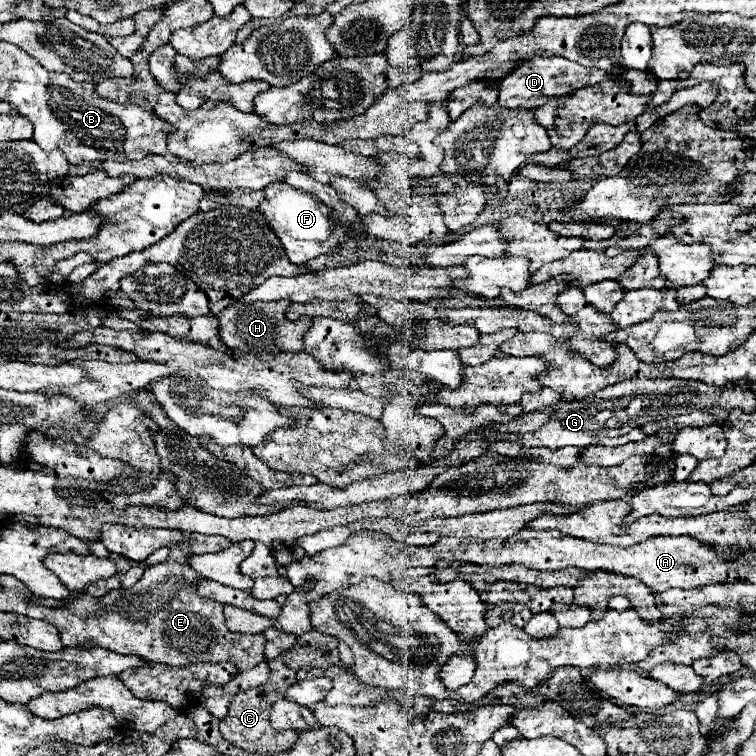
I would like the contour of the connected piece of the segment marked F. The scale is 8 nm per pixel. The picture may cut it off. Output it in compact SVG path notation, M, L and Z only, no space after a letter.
M286 182L268 184L264 188L264 192L266 192L266 198L260 204L260 212L272 224L272 228L274 228L276 236L280 238L292 264L306 264L308 260L312 260L320 254L328 254L348 240L350 232L346 232L346 228L342 228L332 218L330 208L326 208L326 204L322 204L322 200L314 198L312 194L290 188Z

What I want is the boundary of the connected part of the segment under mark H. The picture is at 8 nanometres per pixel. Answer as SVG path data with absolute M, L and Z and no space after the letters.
M290 300L278 302L258 302L242 304L234 302L230 308L224 308L218 314L218 336L228 348L244 352L302 352L302 336L310 326L310 320L286 320L286 308Z

